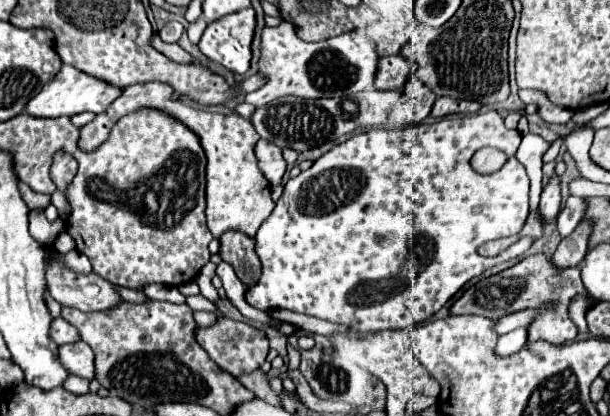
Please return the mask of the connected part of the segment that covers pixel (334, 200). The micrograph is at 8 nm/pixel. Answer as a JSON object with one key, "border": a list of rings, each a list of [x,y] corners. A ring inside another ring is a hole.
{"border":[[[490,110],[486,114],[472,114],[472,116],[456,116],[456,118],[444,118],[434,124],[418,124],[410,128],[392,128],[390,126],[390,114],[386,118],[384,126],[366,126],[366,128],[356,128],[354,132],[348,132],[332,143],[342,143],[334,146],[330,152],[322,154],[306,172],[300,172],[296,178],[290,178],[288,184],[284,186],[284,194],[276,202],[274,212],[264,220],[260,226],[258,234],[254,236],[256,240],[256,254],[262,260],[262,276],[256,286],[246,290],[246,302],[252,304],[258,310],[268,310],[268,308],[280,308],[292,310],[294,312],[316,316],[322,320],[330,320],[336,324],[344,324],[356,332],[378,332],[378,330],[394,330],[394,328],[408,328],[418,322],[428,320],[432,314],[436,314],[470,278],[482,274],[484,270],[506,262],[508,254],[498,254],[494,258],[484,258],[478,254],[478,248],[490,240],[504,238],[504,236],[514,236],[522,230],[526,218],[528,218],[528,190],[530,190],[530,180],[526,174],[526,168],[518,162],[516,150],[522,142],[522,136],[518,130],[510,130],[504,126],[504,118],[496,112]],[[492,146],[502,150],[508,160],[506,164],[494,172],[494,174],[478,174],[470,166],[470,158],[476,150]]]}

